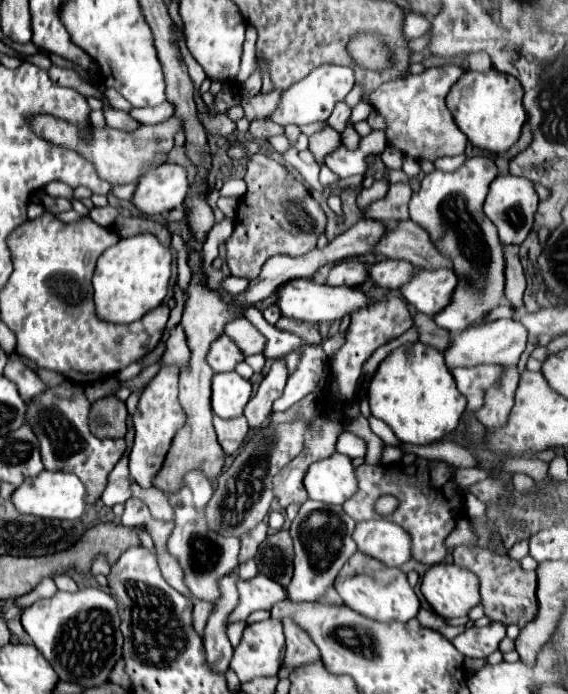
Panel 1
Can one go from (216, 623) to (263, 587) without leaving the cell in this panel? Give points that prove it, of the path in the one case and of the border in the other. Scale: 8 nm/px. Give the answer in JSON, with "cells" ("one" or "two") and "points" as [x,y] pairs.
{"cells":"two","points":[[227,625],[226,623],[228,615],[232,612],[232,609],[235,609],[235,606],[238,604],[238,590],[236,587],[236,581],[239,578]]}

